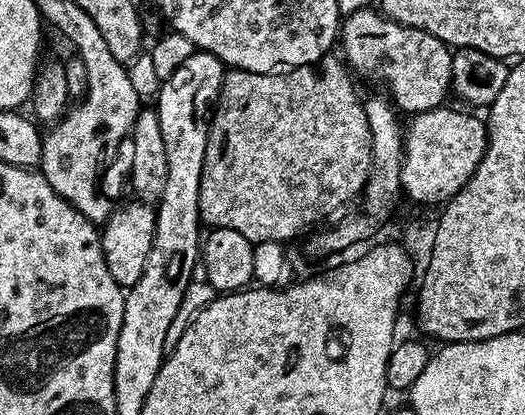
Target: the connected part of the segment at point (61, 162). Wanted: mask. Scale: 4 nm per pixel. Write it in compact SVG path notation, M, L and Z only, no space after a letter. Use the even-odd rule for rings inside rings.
M84 16L70 26L70 37L75 39L77 56L89 71L87 94L78 103L46 130L43 137L41 172L43 178L57 191L57 195L68 201L74 209L81 211L96 223L106 222L113 212L113 204L105 194L99 193L99 180L119 153L119 144L128 140L133 123L141 108L141 98L133 91L127 74L128 66L113 59L109 43L97 31L97 23Z

